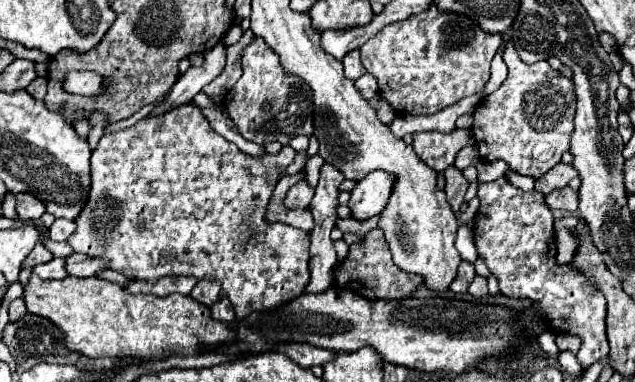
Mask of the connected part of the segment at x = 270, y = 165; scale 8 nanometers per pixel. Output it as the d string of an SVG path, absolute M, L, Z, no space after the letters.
M195 103L181 105L159 119L141 119L139 123L135 123L133 127L129 127L125 131L117 131L117 133L109 133L109 135L101 137L101 141L91 157L91 191L89 191L89 197L87 197L87 203L85 203L81 215L77 215L77 219L75 219L77 229L75 229L75 233L71 233L71 239L67 239L67 243L77 253L107 259L111 269L123 273L125 277L129 277L133 281L141 279L141 281L155 283L161 277L177 277L177 275L191 275L197 279L217 281L221 285L221 293L225 293L229 297L239 321L243 321L247 315L251 315L255 311L271 311L273 307L287 305L289 301L293 301L305 293L305 287L311 279L311 273L309 273L309 233L295 229L291 225L285 225L285 223L267 223L265 215L267 215L267 207L269 207L275 183L281 179L281 175L285 173L285 169L293 161L293 157L295 157L295 149L291 149L289 145L285 145L275 155L265 153L259 157L253 157L253 155L239 151L233 143L223 139L209 125L209 121L203 115L203 109L197 107Z

